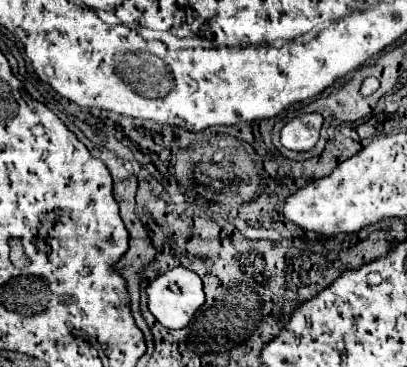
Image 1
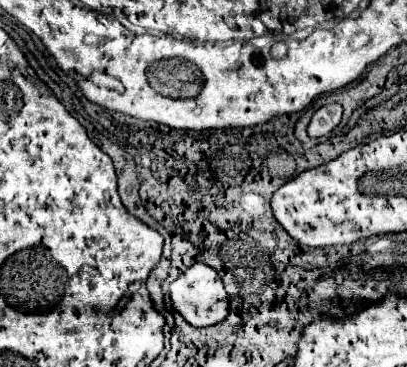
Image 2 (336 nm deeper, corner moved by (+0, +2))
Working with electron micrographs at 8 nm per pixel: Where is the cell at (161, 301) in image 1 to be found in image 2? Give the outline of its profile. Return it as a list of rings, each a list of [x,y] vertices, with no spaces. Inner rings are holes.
[[[202,262],[190,266],[180,278],[176,278],[170,284],[170,304],[174,312],[182,314],[182,318],[196,328],[218,324],[228,316],[228,296],[226,296],[224,284],[218,272]]]

